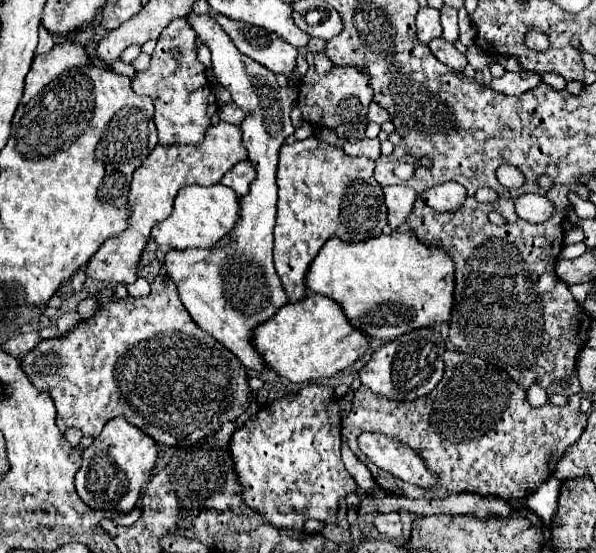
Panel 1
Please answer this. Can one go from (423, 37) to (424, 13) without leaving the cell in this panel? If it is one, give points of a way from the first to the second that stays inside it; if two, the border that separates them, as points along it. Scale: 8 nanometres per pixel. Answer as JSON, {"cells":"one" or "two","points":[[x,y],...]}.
{"cells":"one","points":[[425,35]]}

